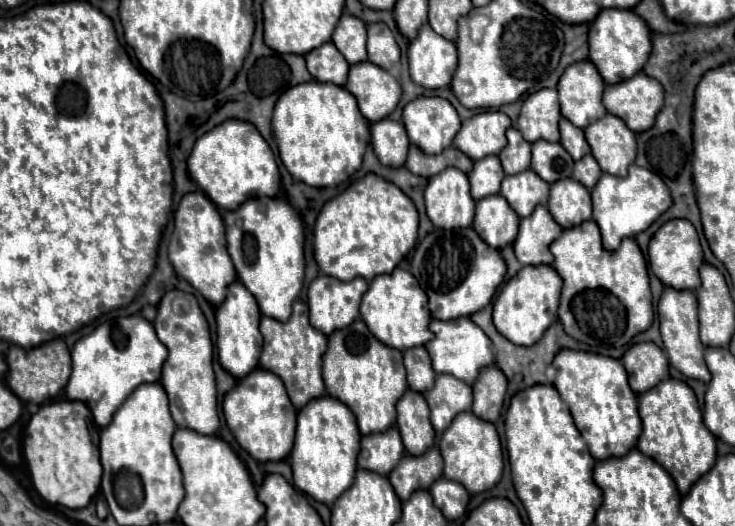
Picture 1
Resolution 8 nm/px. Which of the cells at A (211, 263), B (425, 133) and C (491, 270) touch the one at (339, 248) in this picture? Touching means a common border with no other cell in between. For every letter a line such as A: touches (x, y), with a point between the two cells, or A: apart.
A: apart
B: apart
C: touches (412, 249)

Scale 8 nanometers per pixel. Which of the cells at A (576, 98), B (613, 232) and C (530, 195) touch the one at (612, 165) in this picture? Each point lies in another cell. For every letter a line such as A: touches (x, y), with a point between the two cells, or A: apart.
A: touches (595, 120)
B: touches (616, 175)
C: apart

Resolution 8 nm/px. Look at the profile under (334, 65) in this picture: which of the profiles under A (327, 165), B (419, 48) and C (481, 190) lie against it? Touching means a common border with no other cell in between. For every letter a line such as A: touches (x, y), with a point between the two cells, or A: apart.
A: touches (329, 82)
B: apart
C: apart

